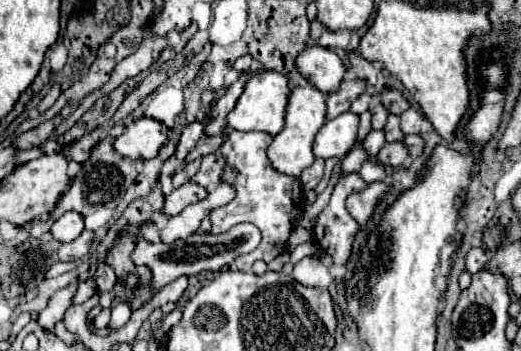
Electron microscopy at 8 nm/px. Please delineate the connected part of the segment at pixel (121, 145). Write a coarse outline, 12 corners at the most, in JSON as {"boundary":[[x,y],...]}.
{"boundary":[[142,117],[114,141],[128,159],[152,159],[168,143],[168,127]]}

